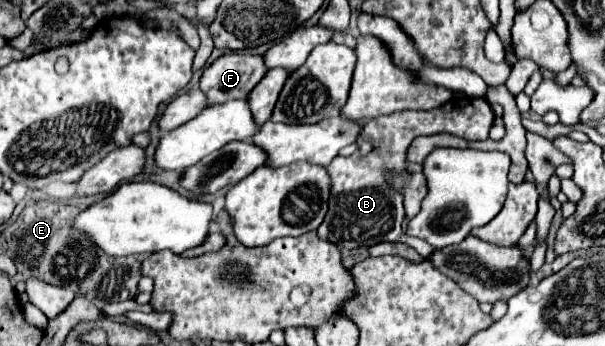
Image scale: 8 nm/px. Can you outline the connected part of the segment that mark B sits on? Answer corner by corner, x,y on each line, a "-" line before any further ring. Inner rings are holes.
465,96
451,98
447,104
435,110
405,110
403,114
389,114
367,122
361,132
359,150
349,158
335,156
327,166
327,174
331,178
331,194
325,220
317,228
319,238
337,246
347,246
347,250
361,246
369,248
379,242
401,242
401,236
405,234
403,200
401,194
395,194
395,190
387,186
387,176
383,176
383,172
405,170
405,152
417,136
447,132
467,140
487,140
493,120
495,114
487,100

